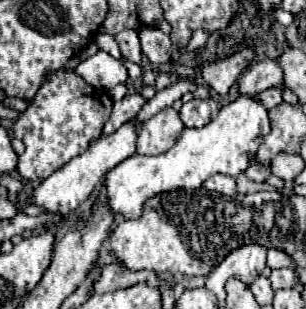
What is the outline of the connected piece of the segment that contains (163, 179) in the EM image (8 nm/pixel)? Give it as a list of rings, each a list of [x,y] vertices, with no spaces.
[[[239,95],[233,103],[223,105],[219,109],[219,115],[205,127],[185,127],[177,143],[169,151],[155,157],[135,153],[113,167],[105,177],[109,207],[123,219],[137,219],[141,215],[143,201],[151,195],[173,189],[199,189],[203,181],[215,173],[237,177],[251,165],[251,157],[257,153],[261,139],[269,131],[271,123],[265,105],[253,95]]]

